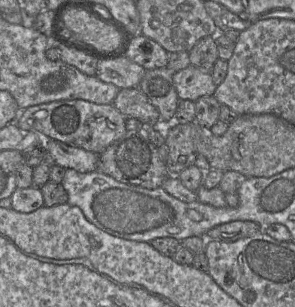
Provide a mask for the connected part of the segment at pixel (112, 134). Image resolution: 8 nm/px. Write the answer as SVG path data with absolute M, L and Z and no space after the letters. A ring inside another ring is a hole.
M83 99L58 100L27 107L20 111L16 125L23 131L63 142L100 155L123 138L128 130L126 117L113 104L95 104Z

